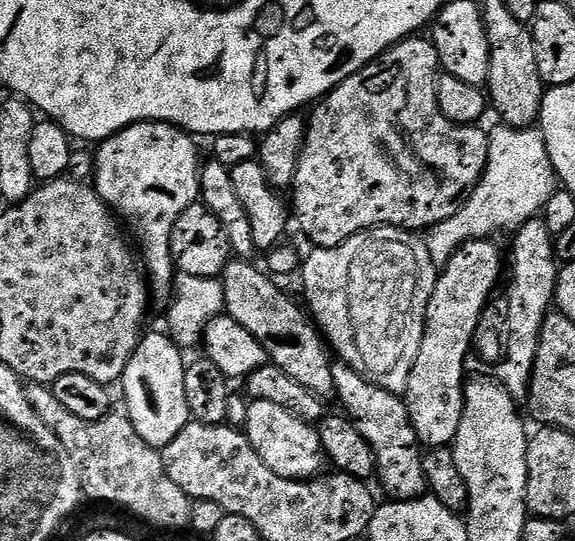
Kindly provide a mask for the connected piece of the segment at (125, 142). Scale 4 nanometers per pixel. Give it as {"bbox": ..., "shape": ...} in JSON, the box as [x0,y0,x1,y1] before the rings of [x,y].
{"bbox":[93,121,201,305],"shape":[[[152,121],[135,123],[124,131],[102,140],[94,152],[93,186],[112,212],[127,218],[143,246],[147,262],[149,291],[162,305],[170,304],[175,286],[175,262],[169,249],[173,225],[189,205],[199,199],[199,169],[201,158],[195,148],[196,140],[188,132],[170,123]]]}

